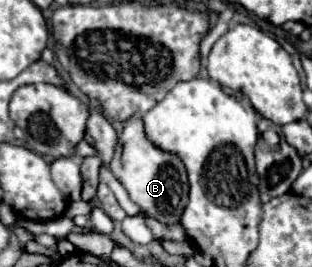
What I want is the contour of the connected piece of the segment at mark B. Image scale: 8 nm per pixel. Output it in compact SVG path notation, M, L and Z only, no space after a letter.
M139 117L129 119L117 139L119 139L119 151L117 155L113 155L109 167L113 175L121 181L121 185L127 189L131 201L135 201L149 217L157 219L163 225L179 223L189 193L187 171L181 159L177 159L177 155L169 155L153 147L153 143L149 143L149 139L145 137L143 123Z

